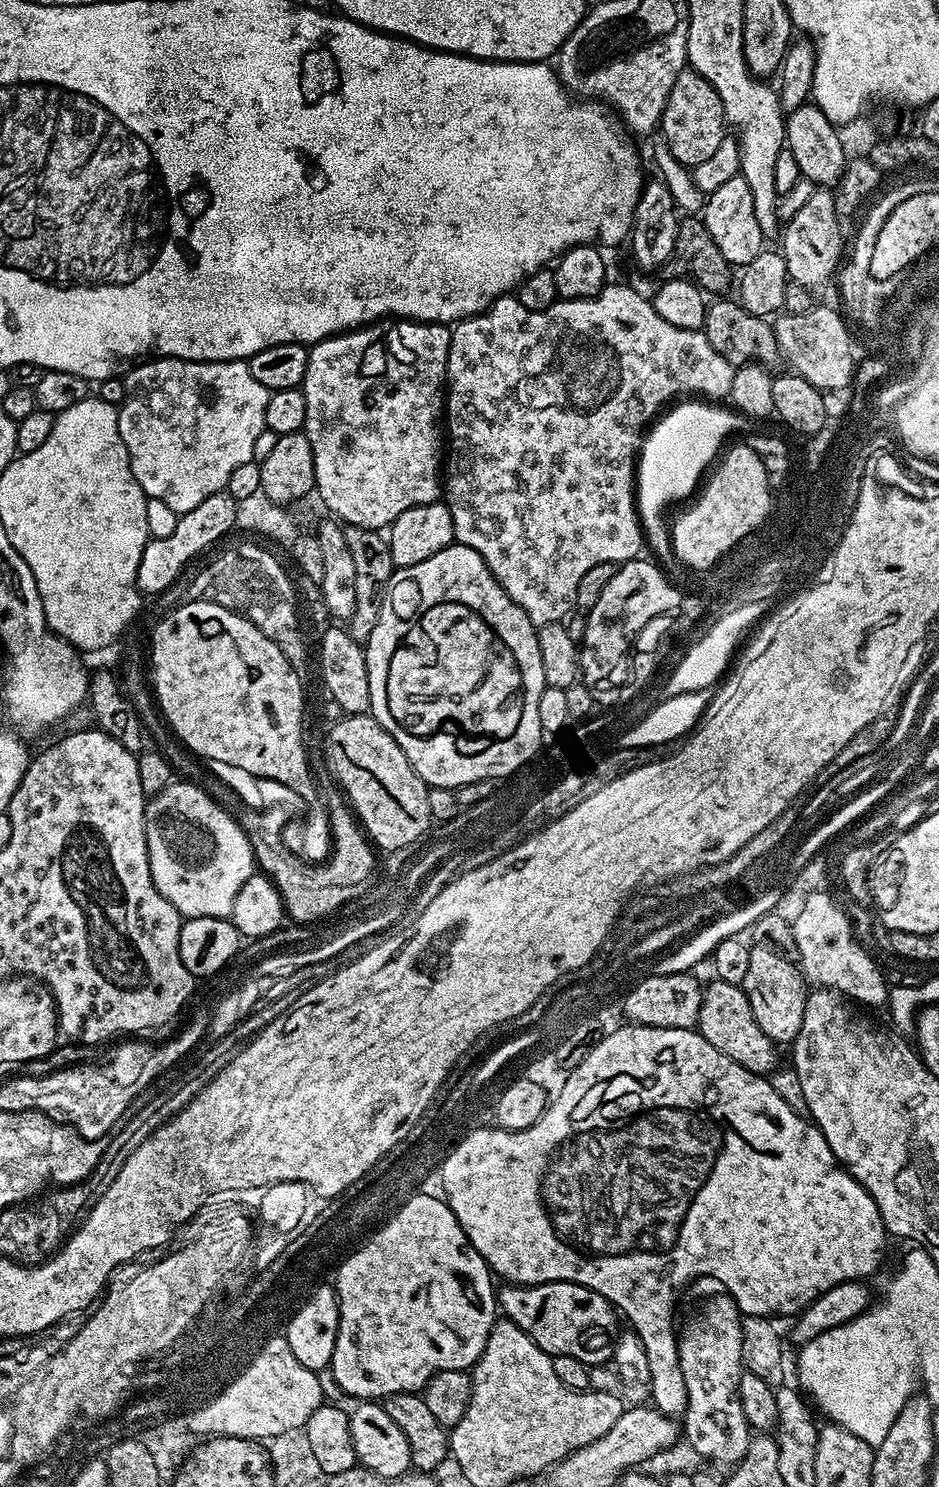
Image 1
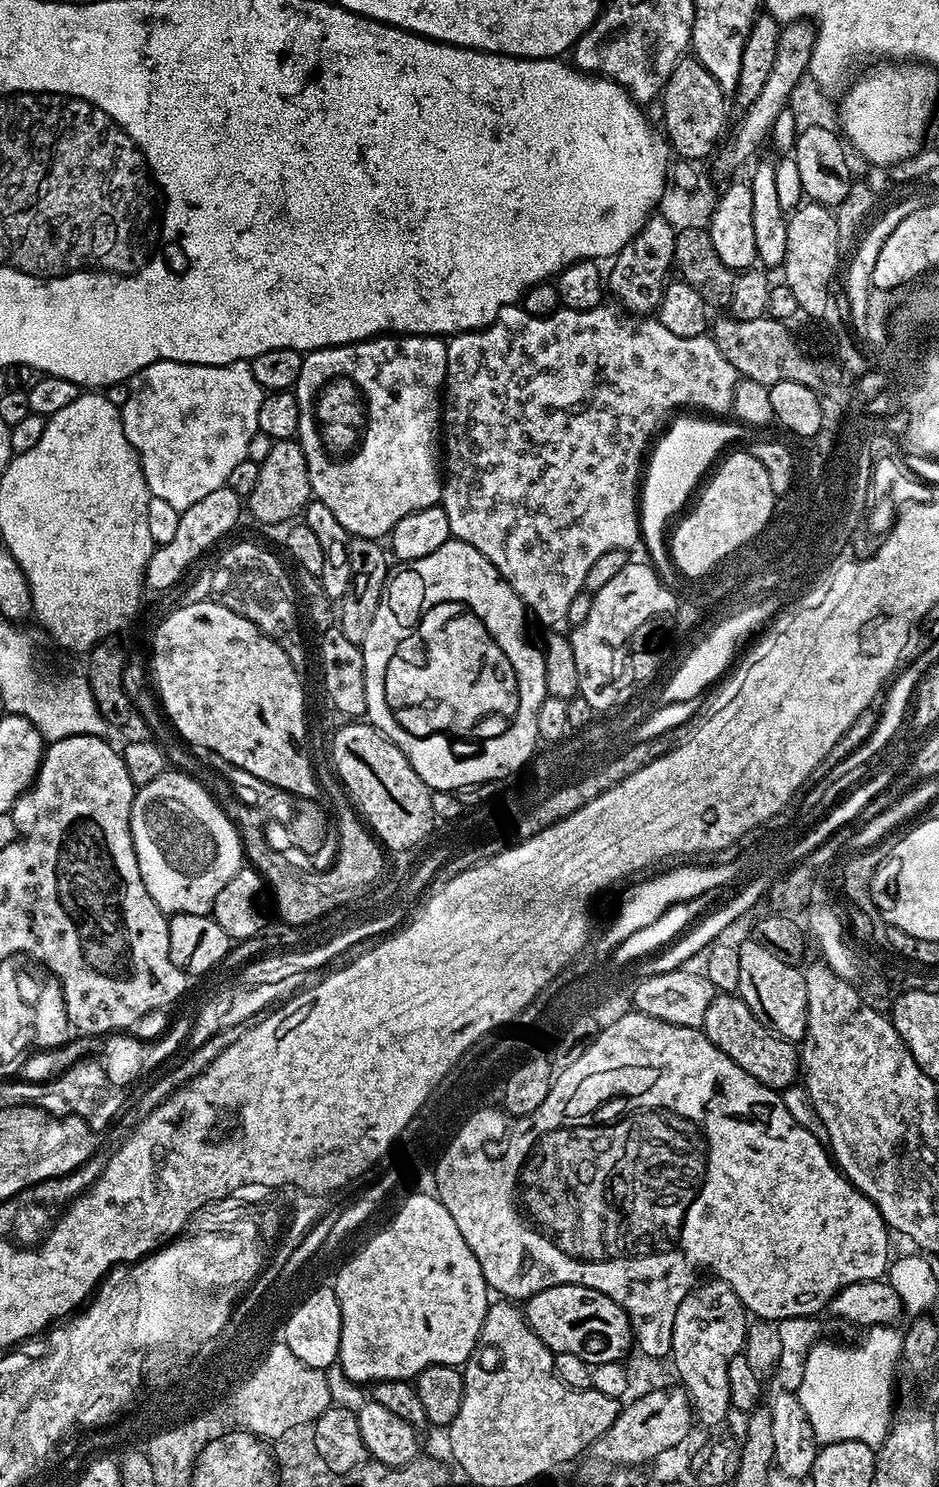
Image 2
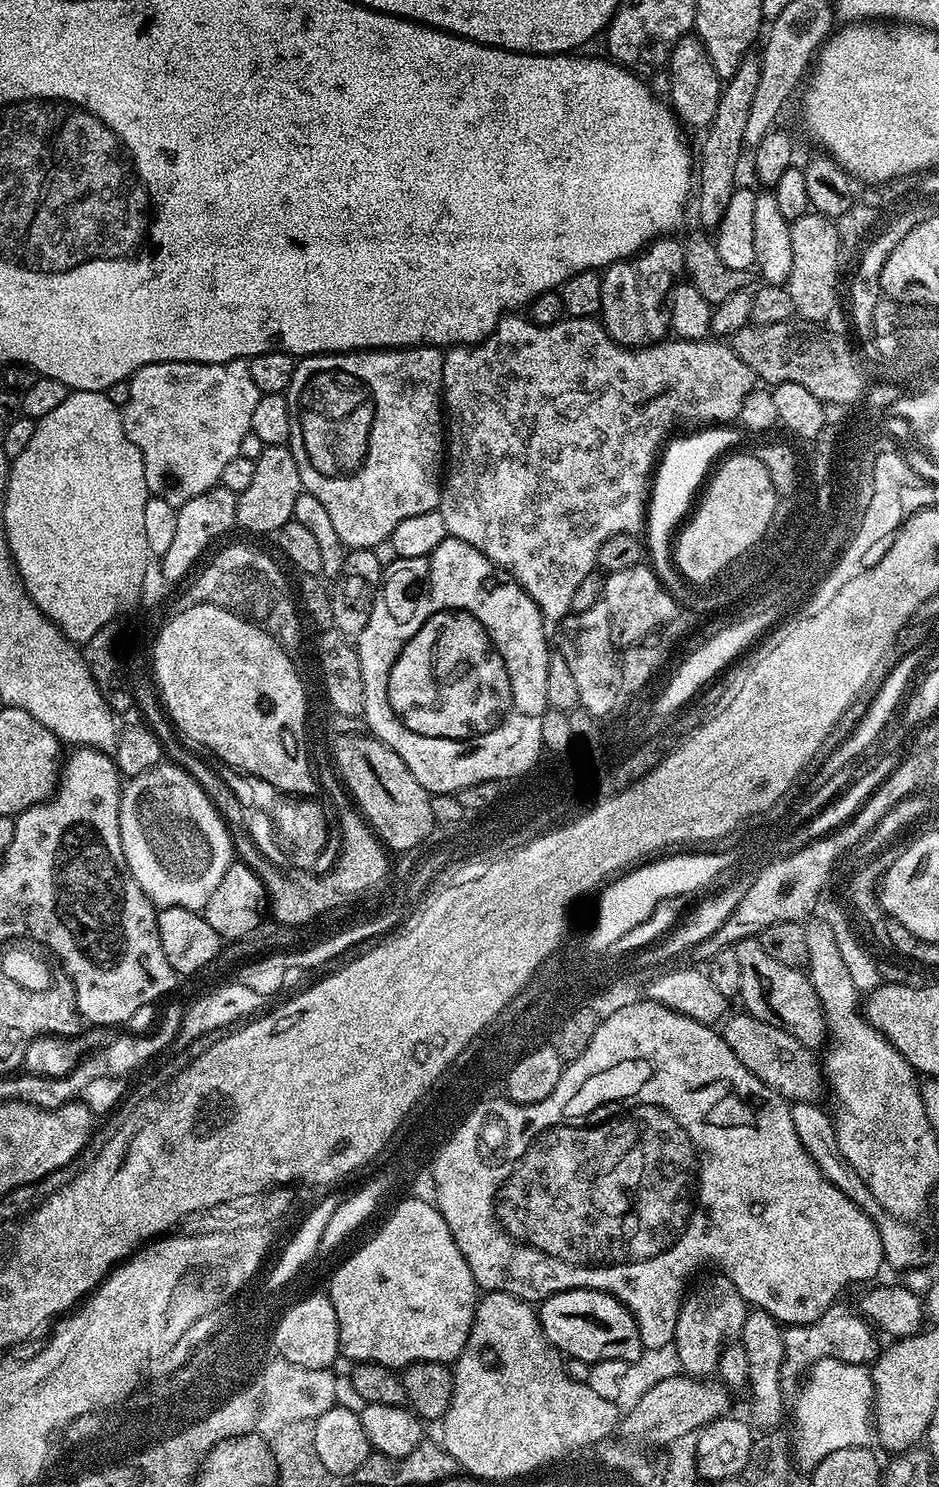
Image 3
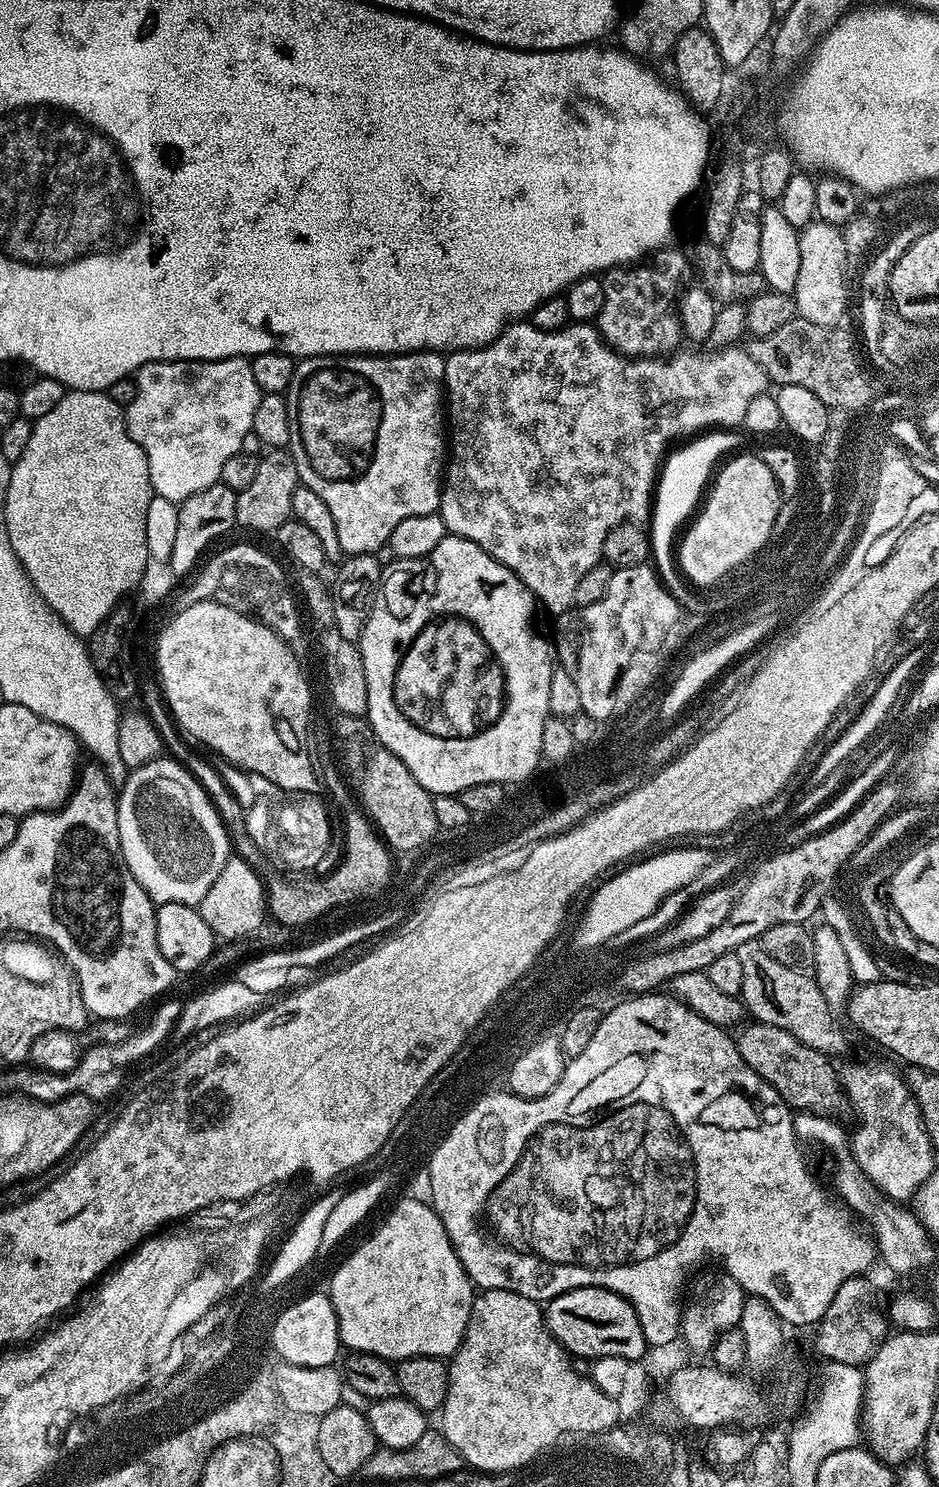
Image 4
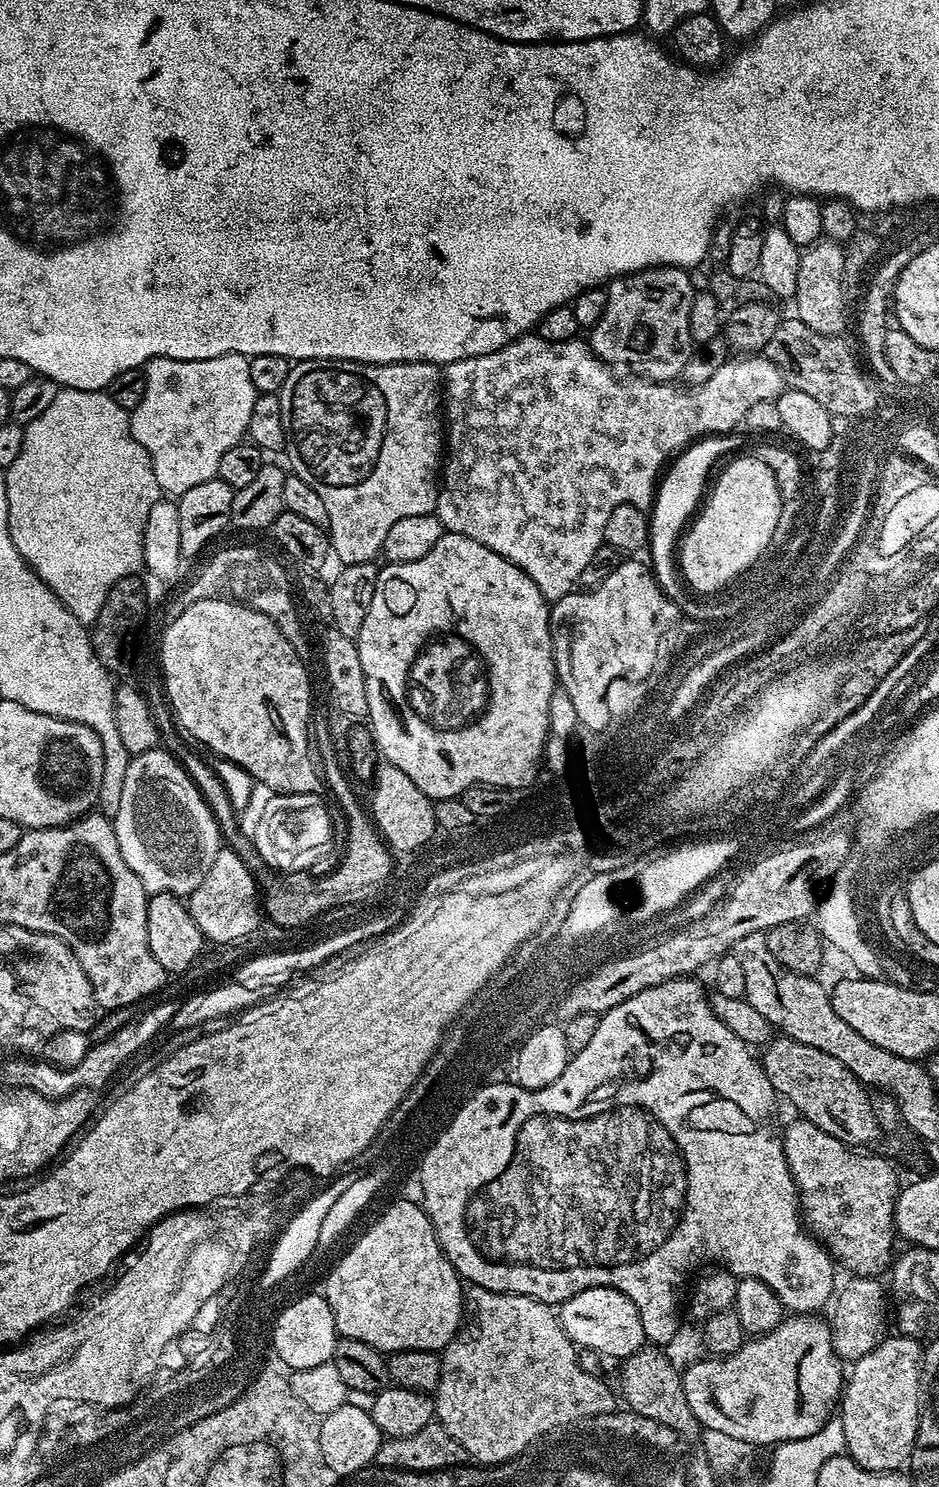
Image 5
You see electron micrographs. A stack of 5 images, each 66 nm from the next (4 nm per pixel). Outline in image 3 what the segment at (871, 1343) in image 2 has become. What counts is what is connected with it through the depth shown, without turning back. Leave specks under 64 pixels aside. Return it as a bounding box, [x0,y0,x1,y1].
[794,1357,874,1469]

